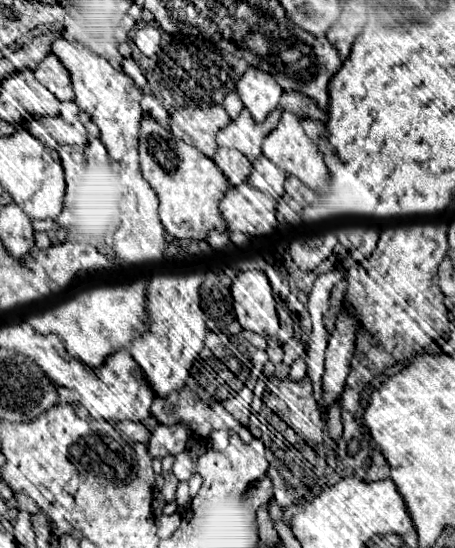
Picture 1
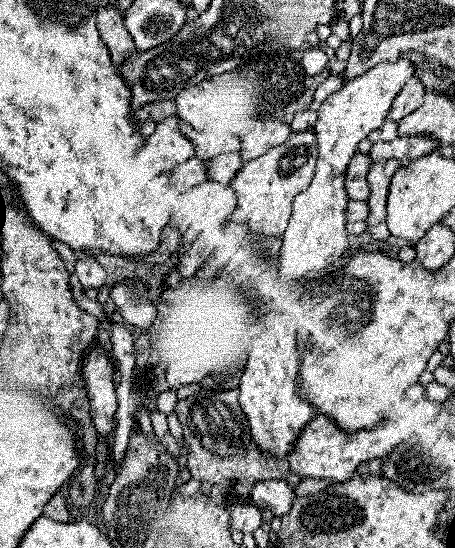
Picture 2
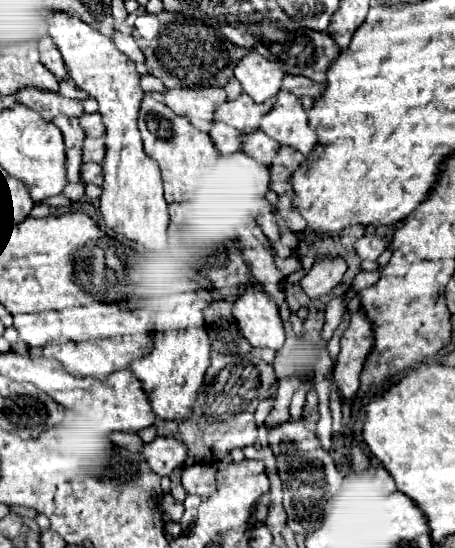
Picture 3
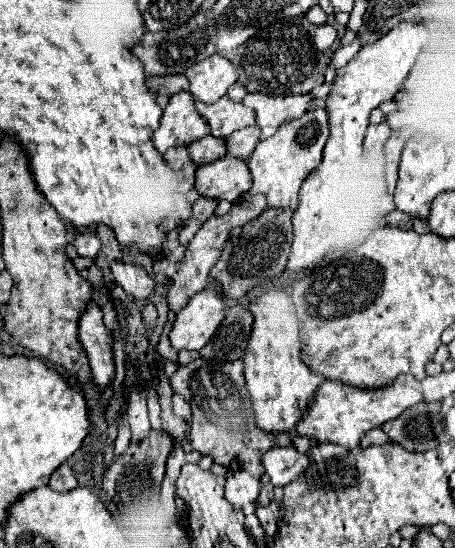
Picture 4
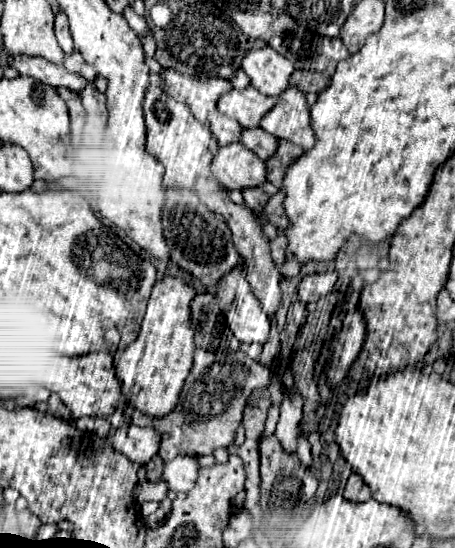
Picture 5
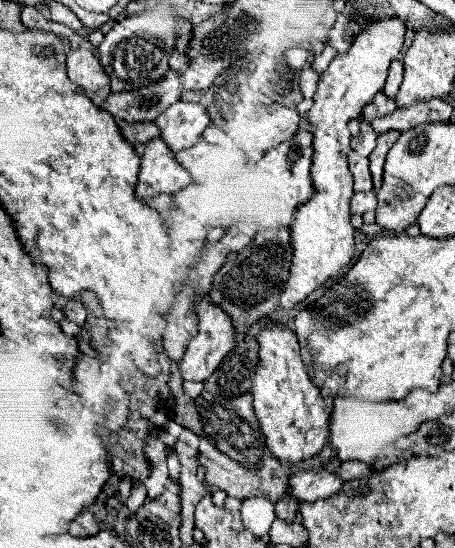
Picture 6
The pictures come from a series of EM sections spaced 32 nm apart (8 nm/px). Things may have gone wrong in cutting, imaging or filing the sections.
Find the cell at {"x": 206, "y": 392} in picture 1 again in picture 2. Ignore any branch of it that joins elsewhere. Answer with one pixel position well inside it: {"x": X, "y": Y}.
{"x": 222, "y": 451}

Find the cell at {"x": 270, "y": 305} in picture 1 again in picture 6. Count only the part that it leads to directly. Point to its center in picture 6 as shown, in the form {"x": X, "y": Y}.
{"x": 216, "y": 338}

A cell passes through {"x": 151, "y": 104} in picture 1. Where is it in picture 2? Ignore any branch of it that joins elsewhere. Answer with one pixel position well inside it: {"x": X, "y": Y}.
{"x": 307, "y": 120}

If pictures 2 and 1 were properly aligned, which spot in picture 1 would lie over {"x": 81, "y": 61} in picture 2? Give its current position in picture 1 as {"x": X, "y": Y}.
{"x": 379, "y": 59}

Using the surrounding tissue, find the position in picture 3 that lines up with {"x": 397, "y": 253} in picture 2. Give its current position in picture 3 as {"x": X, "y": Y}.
{"x": 50, "y": 212}

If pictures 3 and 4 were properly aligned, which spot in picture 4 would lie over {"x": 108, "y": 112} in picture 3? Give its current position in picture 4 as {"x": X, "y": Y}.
{"x": 358, "y": 125}

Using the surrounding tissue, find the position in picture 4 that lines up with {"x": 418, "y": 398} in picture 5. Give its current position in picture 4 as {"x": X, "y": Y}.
{"x": 15, "y": 380}

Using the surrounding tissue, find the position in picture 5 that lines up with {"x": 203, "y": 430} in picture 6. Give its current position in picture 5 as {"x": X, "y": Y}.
{"x": 241, "y": 391}

